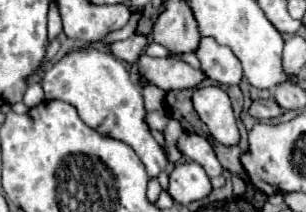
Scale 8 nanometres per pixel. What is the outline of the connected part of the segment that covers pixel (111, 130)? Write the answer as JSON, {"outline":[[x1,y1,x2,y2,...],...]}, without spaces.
{"outline":[[95,48,75,50,61,58,57,64,49,66,49,70,45,70,41,86,45,92,45,100,71,102,87,126,91,126,105,138,115,138,129,144,141,158,150,178,156,178,161,170,165,170,167,158,145,122,147,110,143,106,141,88,131,84,129,72,115,56]]}

